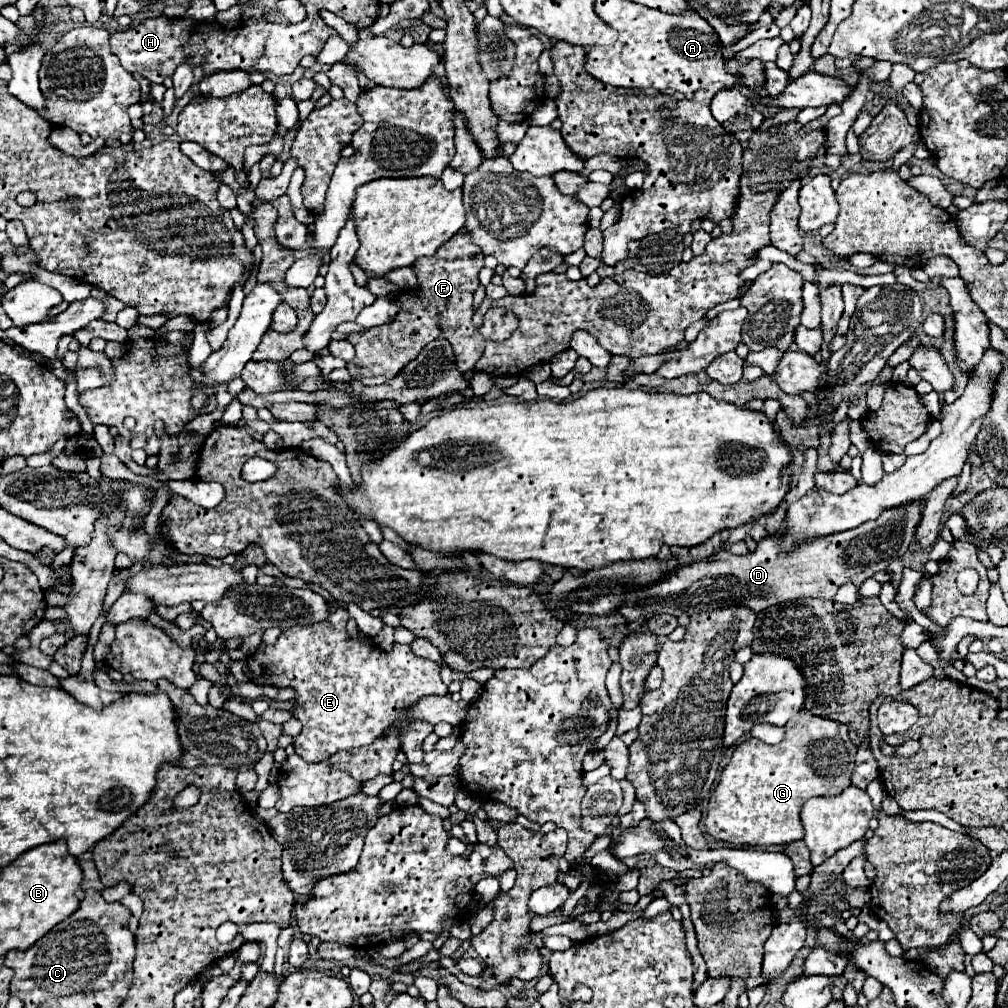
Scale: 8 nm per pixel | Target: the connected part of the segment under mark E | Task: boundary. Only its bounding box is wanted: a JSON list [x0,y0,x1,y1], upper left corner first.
[247,606,449,762]

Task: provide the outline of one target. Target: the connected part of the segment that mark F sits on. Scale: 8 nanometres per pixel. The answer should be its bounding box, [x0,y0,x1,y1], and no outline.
[347,228,517,386]

